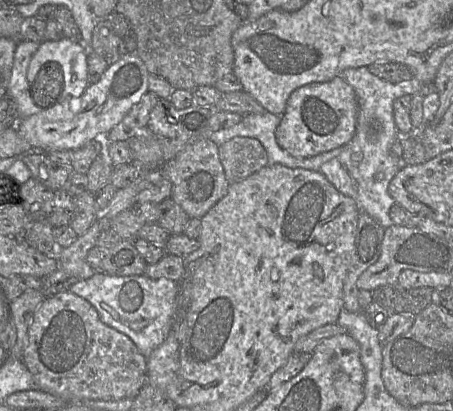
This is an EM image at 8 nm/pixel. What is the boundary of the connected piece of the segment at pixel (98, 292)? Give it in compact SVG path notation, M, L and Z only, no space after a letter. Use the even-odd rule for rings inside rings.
M95 272L87 279L74 282L69 290L92 304L104 324L128 336L148 358L170 332L177 307L179 285L164 277L152 279L144 274L112 276Z

